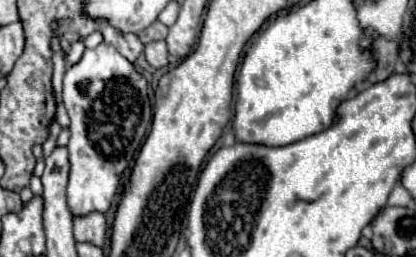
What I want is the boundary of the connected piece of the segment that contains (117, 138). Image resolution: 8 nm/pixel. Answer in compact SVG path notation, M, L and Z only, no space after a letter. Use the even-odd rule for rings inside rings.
M100 43L96 49L86 49L82 59L72 65L64 75L62 99L70 117L70 179L68 179L68 205L72 215L86 215L90 211L106 213L118 193L124 171L128 173L134 165L136 153L144 143L148 125L152 123L152 107L148 99L148 81L136 75L134 65L118 53L116 47Z

